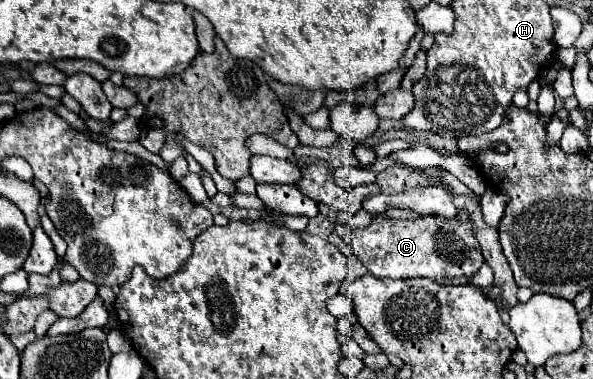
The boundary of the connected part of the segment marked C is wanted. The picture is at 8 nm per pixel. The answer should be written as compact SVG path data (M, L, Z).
M459 213L457 219L433 215L416 220L377 217L369 227L353 229L347 243L353 255L379 279L427 277L443 285L469 285L483 263L479 243L475 243L475 235L471 235L467 213Z

